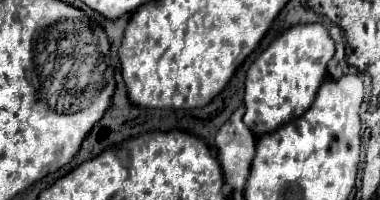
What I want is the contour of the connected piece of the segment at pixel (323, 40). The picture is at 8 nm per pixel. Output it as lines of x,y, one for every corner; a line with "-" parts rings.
320,23
294,25
282,33
248,69
244,95
244,123
254,135
264,135
300,117
314,101
326,77
326,65
334,55
334,41

